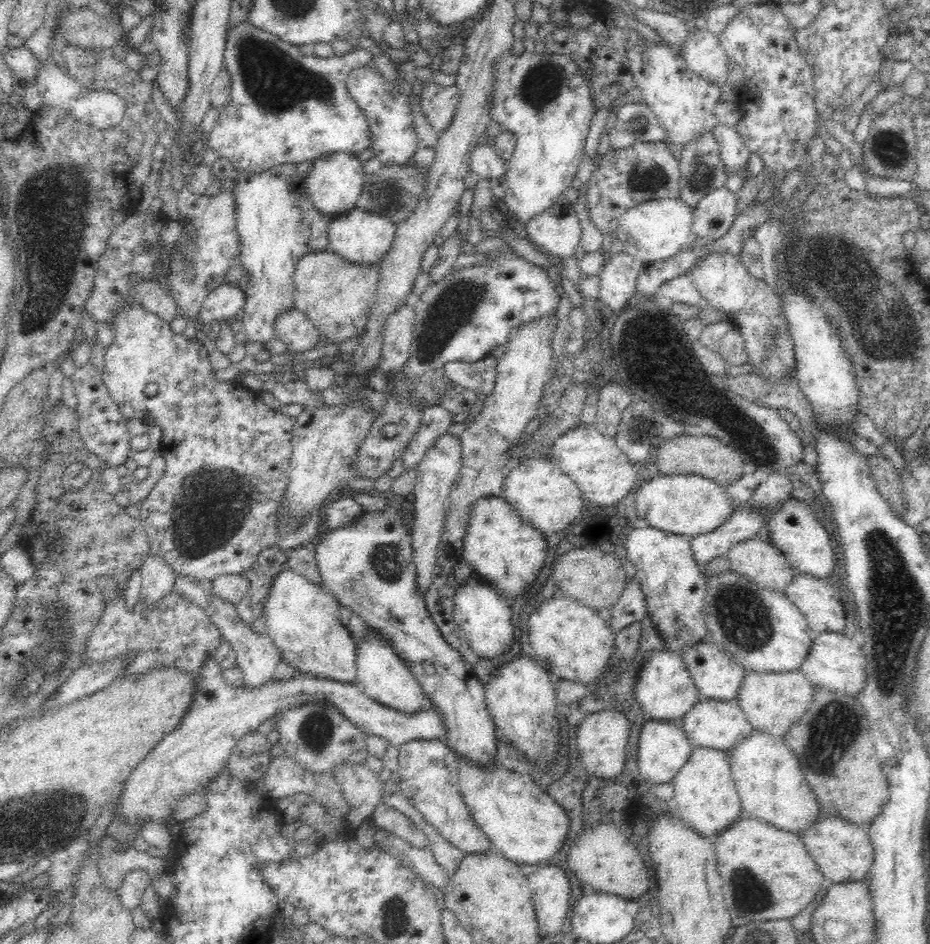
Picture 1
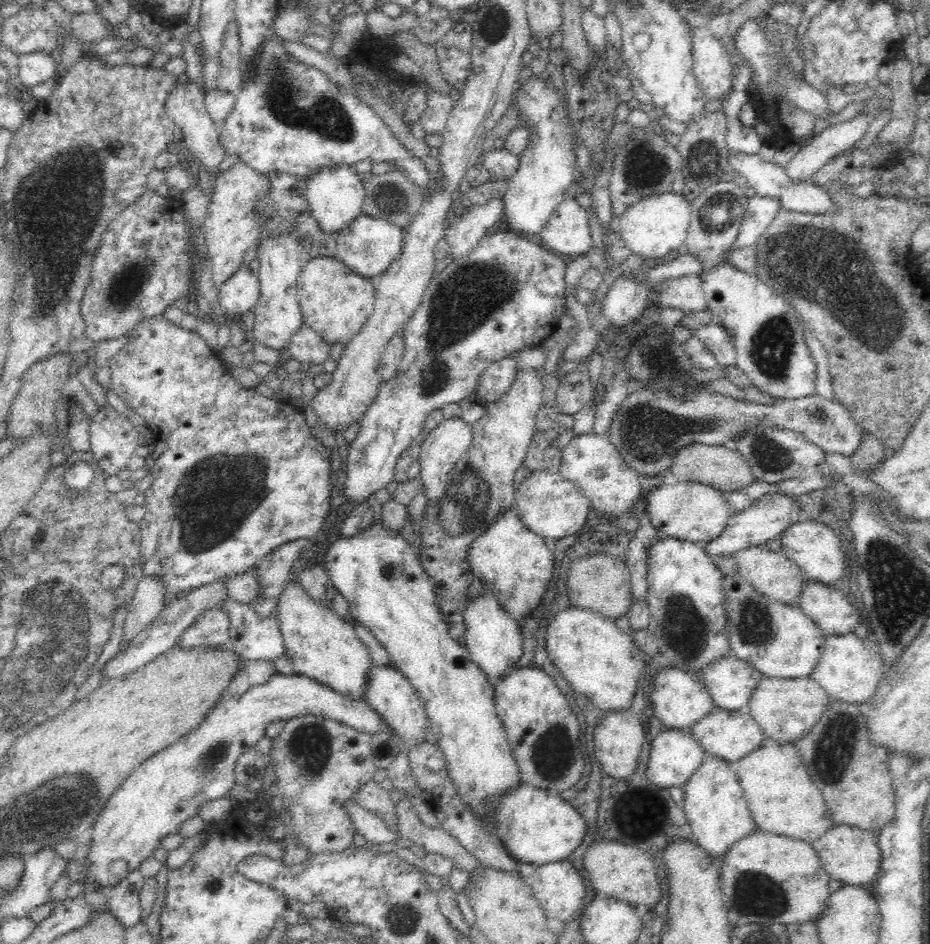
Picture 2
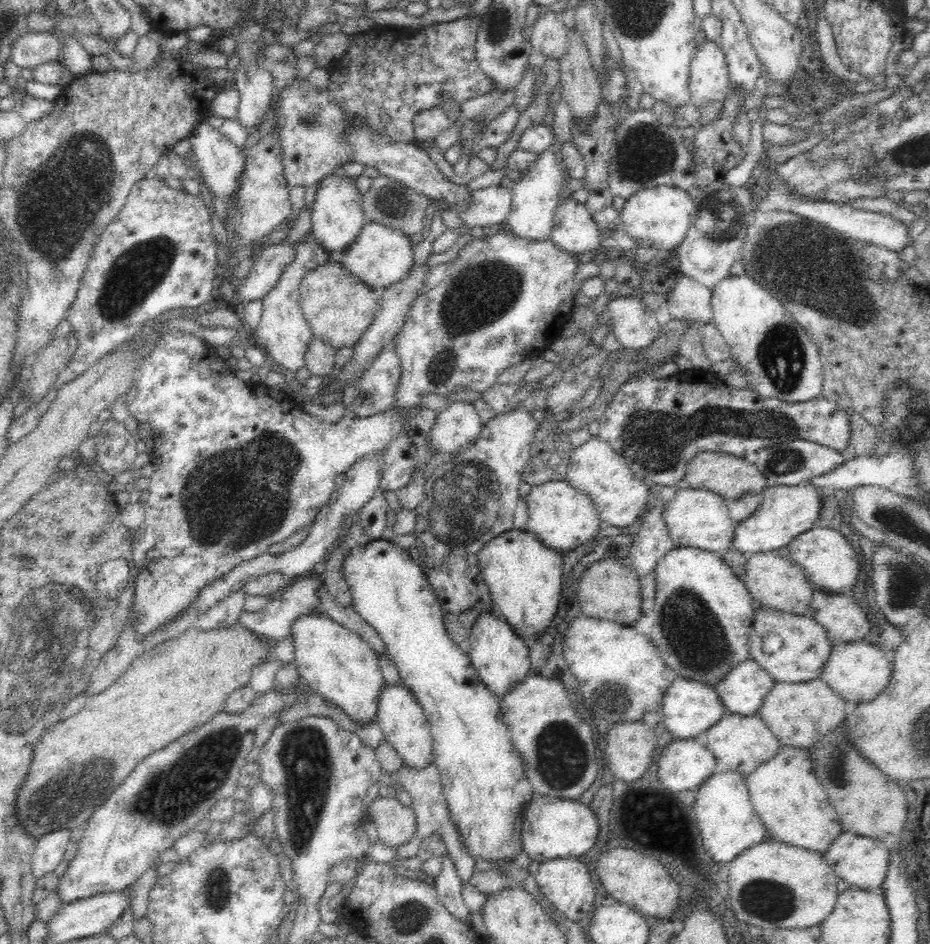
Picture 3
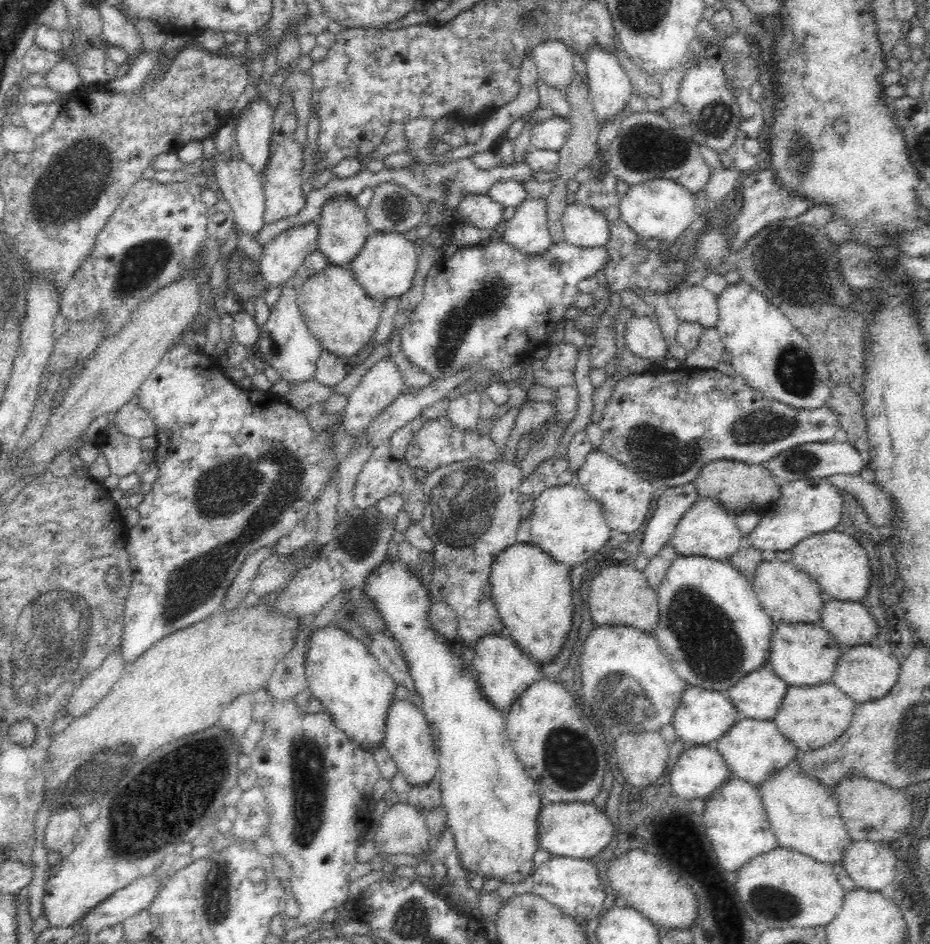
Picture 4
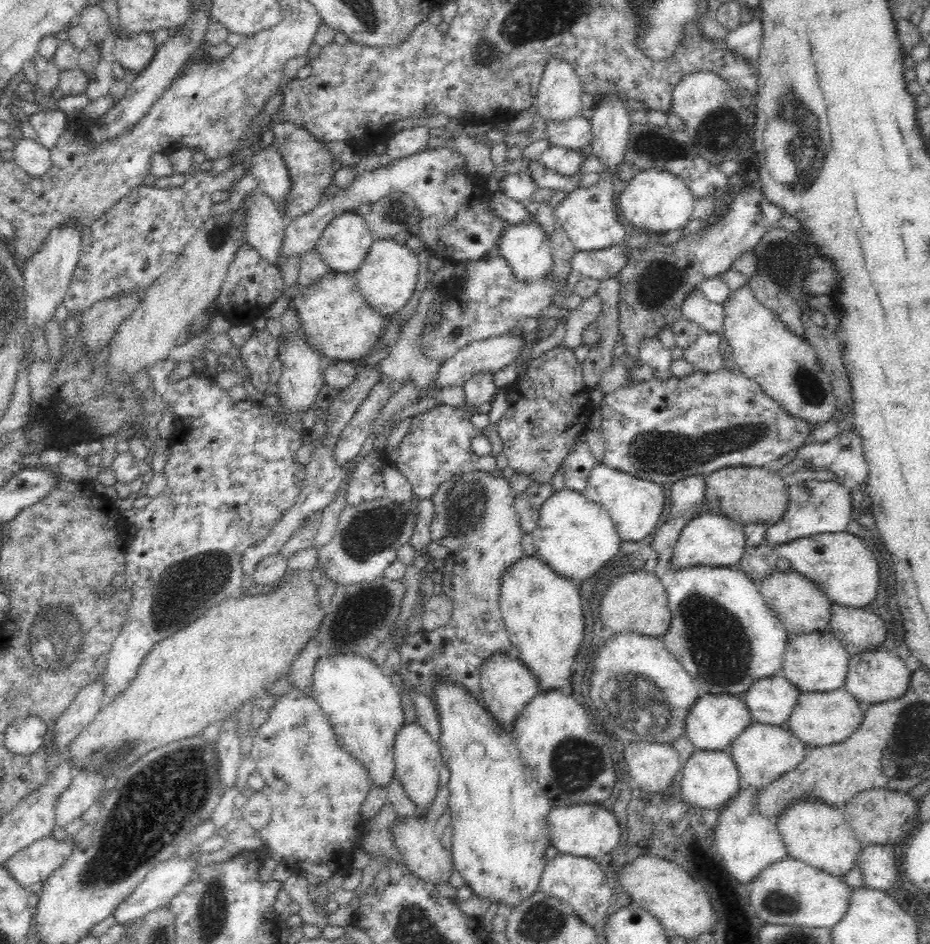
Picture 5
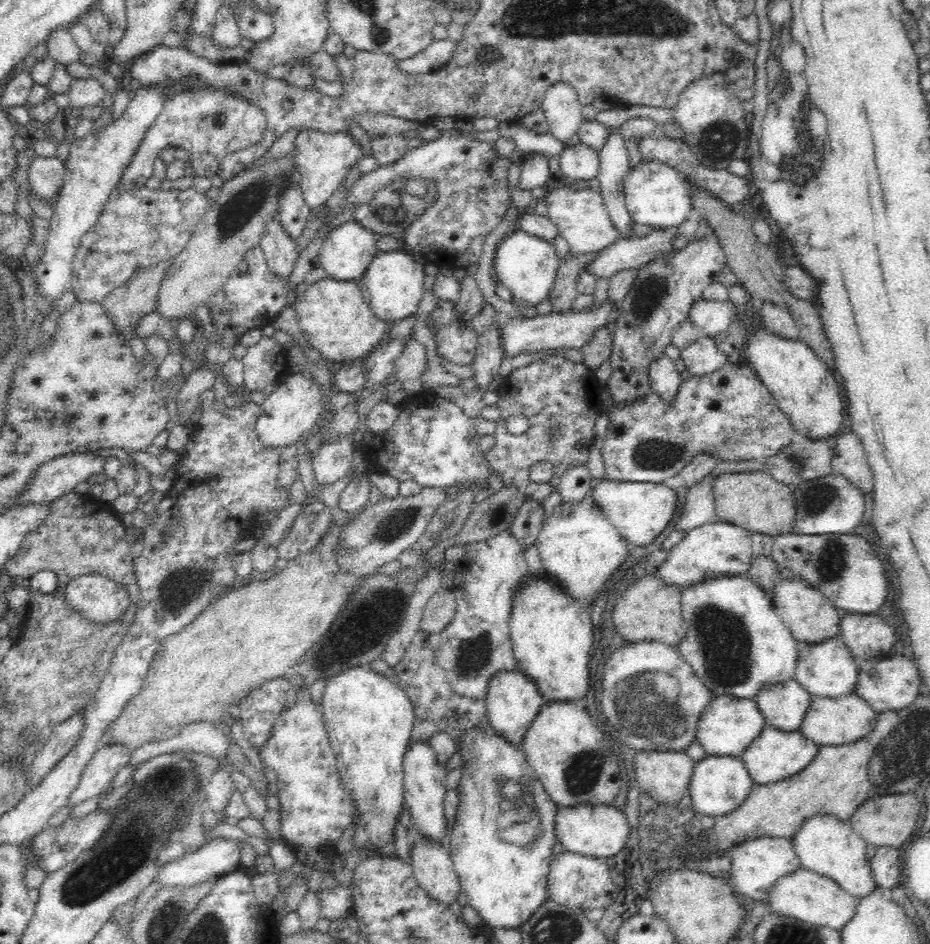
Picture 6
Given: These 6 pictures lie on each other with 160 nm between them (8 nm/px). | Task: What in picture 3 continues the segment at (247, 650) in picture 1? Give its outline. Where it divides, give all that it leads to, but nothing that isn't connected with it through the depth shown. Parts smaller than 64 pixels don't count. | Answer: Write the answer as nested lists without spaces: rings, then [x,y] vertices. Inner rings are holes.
[[[313,573],[304,575],[297,582],[289,584],[279,593],[269,598],[268,604],[262,610],[251,612],[243,609],[237,622],[248,631],[252,631],[256,637],[264,639],[270,645],[270,648],[274,648],[283,638],[289,635],[290,626],[298,616],[304,616],[312,610],[317,610],[318,593],[316,593],[316,590],[318,590],[320,584],[323,584],[320,575]]]

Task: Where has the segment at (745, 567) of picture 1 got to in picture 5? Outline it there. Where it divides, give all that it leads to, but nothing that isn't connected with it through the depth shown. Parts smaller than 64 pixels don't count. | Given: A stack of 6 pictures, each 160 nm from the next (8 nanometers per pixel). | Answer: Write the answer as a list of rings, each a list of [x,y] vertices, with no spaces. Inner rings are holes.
[[[790,568],[785,571],[774,569],[768,576],[757,583],[759,594],[766,602],[776,618],[785,626],[785,629],[794,634],[806,632],[826,631],[831,618],[833,603],[829,598],[803,574]]]

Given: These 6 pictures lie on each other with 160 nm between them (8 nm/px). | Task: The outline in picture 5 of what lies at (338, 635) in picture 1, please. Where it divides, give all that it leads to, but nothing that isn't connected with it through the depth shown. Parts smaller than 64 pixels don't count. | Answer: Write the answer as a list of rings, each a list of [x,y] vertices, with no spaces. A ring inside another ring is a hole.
[[[355,652],[322,655],[312,672],[311,697],[332,725],[340,746],[355,756],[377,786],[387,786],[395,774],[394,736],[404,722],[401,687],[396,677],[384,675],[372,659]]]

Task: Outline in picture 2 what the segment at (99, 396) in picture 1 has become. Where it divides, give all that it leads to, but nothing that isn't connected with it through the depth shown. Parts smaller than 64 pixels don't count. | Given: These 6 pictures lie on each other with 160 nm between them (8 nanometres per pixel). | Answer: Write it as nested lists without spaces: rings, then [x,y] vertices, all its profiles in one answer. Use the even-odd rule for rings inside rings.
[[[112,406],[98,407],[94,417],[89,420],[89,453],[93,455],[99,466],[107,475],[117,474],[126,468],[135,456],[139,443],[137,429],[128,417],[121,416]]]

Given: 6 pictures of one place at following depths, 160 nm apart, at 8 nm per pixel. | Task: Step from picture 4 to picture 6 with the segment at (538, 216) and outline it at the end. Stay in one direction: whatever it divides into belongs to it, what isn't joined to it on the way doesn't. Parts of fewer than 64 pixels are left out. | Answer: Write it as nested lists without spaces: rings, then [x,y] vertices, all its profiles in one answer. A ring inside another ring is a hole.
[[[515,227],[498,244],[493,258],[493,269],[496,272],[496,281],[511,290],[513,298],[519,298],[525,304],[536,307],[542,300],[549,298],[548,294],[554,286],[558,262],[558,253],[550,242]]]

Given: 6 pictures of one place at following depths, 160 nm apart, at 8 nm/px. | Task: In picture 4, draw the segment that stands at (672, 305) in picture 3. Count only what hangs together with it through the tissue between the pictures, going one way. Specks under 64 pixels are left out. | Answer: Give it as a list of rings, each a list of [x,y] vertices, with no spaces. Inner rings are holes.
[[[703,284],[678,290],[672,298],[672,307],[680,320],[714,327],[718,318],[716,294]]]

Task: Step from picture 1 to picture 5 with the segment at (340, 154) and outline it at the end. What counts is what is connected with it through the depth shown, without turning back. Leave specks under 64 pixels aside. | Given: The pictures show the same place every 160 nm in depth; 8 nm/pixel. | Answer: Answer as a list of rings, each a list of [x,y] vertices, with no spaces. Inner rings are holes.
[[[344,212],[328,222],[315,250],[330,269],[352,273],[366,258],[373,239],[362,215]]]

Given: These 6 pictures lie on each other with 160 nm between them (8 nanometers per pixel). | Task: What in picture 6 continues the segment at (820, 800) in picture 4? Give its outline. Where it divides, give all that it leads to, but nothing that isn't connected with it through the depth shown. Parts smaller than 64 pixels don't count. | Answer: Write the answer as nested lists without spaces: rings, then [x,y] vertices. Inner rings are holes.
[[[810,814],[798,830],[789,837],[800,859],[801,868],[823,875],[836,882],[846,893],[862,899],[877,888],[871,862],[866,858],[866,842],[856,831],[850,830],[847,822],[833,814]]]

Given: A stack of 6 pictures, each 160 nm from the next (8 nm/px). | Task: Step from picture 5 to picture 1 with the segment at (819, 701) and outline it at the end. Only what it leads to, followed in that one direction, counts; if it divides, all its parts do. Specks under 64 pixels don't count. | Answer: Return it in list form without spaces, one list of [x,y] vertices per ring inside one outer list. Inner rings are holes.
[[[801,670],[780,673],[745,671],[735,700],[756,731],[782,738],[788,728],[806,712],[815,687]]]

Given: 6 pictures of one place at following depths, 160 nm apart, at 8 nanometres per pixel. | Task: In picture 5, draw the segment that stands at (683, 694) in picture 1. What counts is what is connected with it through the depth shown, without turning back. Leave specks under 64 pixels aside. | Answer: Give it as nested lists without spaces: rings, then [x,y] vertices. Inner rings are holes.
[[[731,693],[699,695],[696,702],[690,706],[684,718],[685,735],[695,746],[696,750],[727,751],[730,742],[754,720],[742,697]]]

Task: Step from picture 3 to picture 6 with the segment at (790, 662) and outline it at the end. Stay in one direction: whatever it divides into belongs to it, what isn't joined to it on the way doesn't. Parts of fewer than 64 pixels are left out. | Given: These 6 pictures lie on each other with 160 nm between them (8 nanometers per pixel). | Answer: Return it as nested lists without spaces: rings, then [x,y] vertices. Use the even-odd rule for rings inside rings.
[[[838,636],[826,638],[818,644],[798,643],[798,663],[794,668],[794,676],[812,696],[834,698],[854,693],[858,680],[856,659],[850,649]]]

